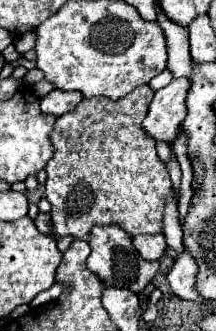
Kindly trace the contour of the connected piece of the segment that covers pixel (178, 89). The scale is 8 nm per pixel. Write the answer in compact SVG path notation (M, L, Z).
M173 79L167 87L155 91L155 97L149 105L149 113L143 121L143 129L155 141L171 143L175 139L175 131L187 115L185 97L191 83L187 79Z

